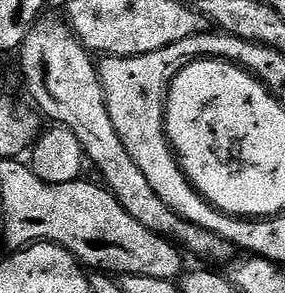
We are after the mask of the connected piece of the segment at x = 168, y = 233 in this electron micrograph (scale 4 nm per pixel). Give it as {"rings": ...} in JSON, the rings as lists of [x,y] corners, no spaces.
{"rings":[[[41,16],[18,50],[20,69],[24,72],[24,85],[32,96],[31,104],[45,118],[48,116],[52,120],[49,122],[74,131],[78,143],[82,143],[87,164],[91,168],[93,165],[100,172],[99,180],[104,188],[114,195],[114,199],[118,199],[118,203],[122,203],[122,207],[126,207],[126,211],[130,211],[130,215],[134,215],[134,219],[138,219],[138,223],[142,223],[142,227],[154,231],[160,237],[168,238],[185,254],[193,253],[198,260],[205,261],[205,266],[220,267],[218,265],[224,265],[227,261],[235,262],[238,257],[236,246],[231,245],[222,235],[198,223],[190,223],[185,217],[175,213],[160,198],[158,191],[150,187],[150,179],[146,179],[146,175],[142,175],[142,167],[134,163],[130,151],[126,151],[114,127],[114,119],[110,119],[106,95],[93,54],[76,38],[76,32],[63,16],[48,16]]]}

